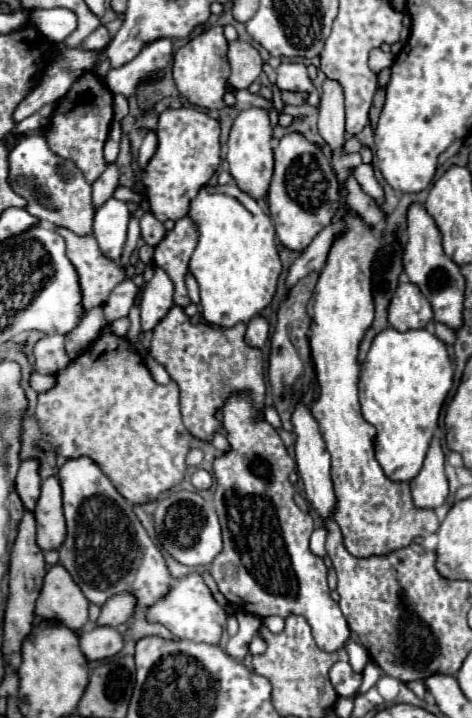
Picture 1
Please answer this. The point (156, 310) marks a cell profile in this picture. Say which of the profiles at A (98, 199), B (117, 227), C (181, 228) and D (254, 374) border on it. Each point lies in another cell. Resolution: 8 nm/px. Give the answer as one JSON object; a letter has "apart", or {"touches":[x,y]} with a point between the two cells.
{"A":"apart","B":"apart","C":{"touches":[169,279]},"D":{"touches":[161,318]}}

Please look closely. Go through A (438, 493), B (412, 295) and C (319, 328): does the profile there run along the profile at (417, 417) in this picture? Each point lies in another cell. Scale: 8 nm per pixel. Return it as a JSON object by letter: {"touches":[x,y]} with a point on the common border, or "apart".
{"A":{"touches":[423,460]},"B":{"touches":[406,329]},"C":{"touches":[376,432]}}

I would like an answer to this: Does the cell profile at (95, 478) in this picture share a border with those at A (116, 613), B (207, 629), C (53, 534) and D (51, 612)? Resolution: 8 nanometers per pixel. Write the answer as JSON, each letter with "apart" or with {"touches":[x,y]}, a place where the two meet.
{"A":{"touches":[122,591]},"B":{"touches":[161,596]},"C":{"touches":[62,511]},"D":{"touches":[74,581]}}

